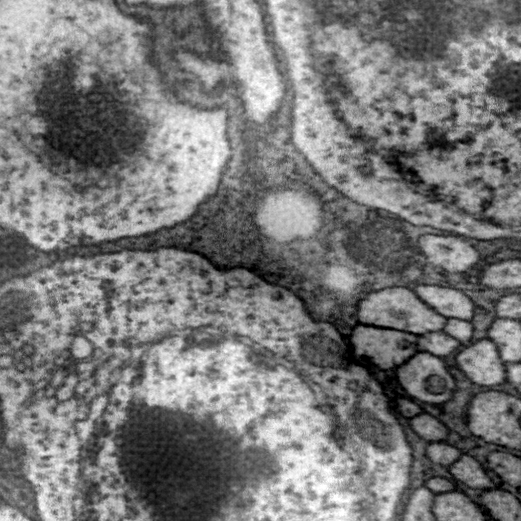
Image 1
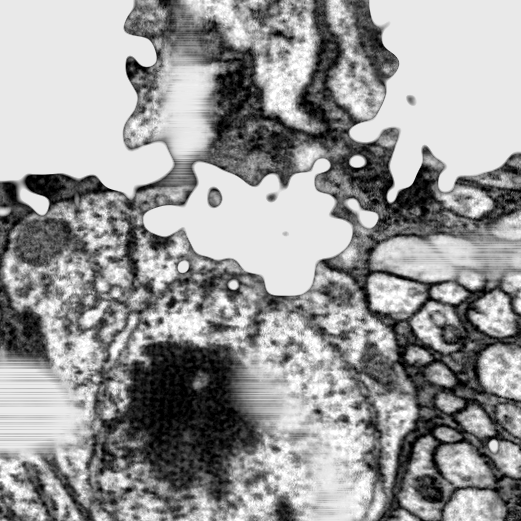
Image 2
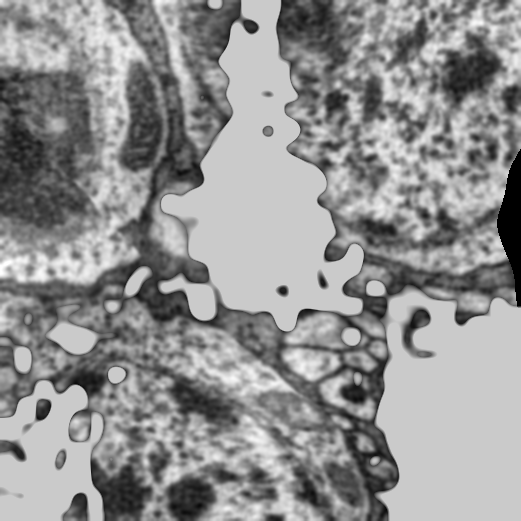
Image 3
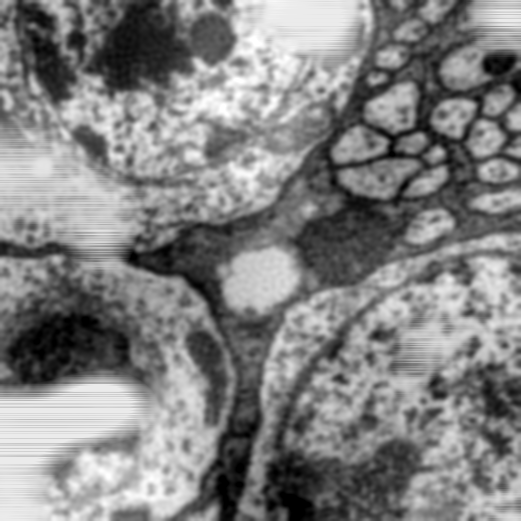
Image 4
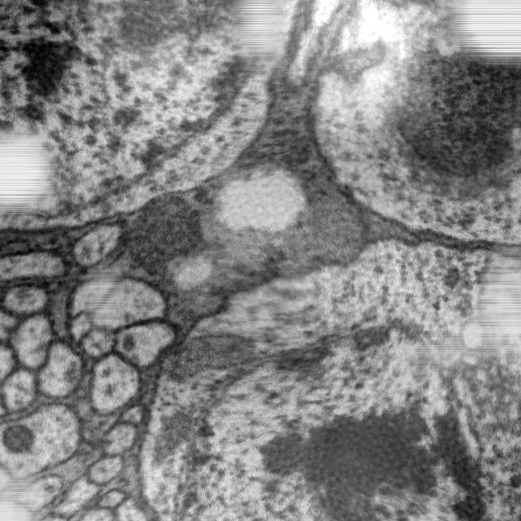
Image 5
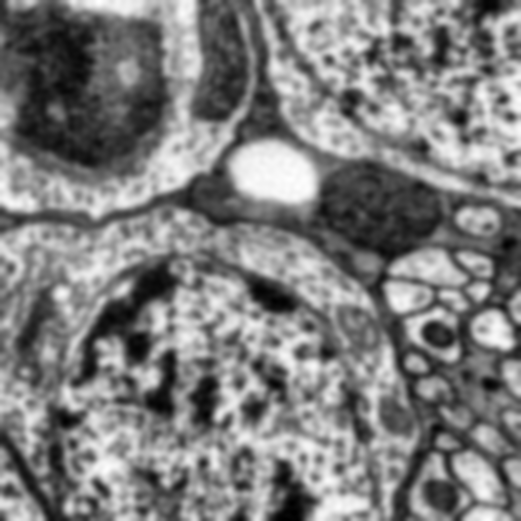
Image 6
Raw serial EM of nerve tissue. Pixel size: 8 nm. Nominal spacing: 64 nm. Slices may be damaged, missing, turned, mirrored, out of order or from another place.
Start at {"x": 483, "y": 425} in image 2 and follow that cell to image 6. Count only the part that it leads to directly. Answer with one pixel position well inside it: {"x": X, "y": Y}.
{"x": 491, "y": 439}

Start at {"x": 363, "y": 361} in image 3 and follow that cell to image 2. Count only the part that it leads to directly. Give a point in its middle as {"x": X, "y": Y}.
{"x": 450, "y": 295}

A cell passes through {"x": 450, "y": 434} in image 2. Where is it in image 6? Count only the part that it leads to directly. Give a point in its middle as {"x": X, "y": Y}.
{"x": 448, "y": 443}

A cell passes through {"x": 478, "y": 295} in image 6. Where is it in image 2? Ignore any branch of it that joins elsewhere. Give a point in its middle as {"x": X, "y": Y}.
{"x": 474, "y": 280}

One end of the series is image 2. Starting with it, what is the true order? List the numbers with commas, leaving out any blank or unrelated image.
2, 1, 5, 4, 3, 6

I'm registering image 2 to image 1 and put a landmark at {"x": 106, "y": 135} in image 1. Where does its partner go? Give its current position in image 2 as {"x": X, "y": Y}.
{"x": 134, "y": 70}

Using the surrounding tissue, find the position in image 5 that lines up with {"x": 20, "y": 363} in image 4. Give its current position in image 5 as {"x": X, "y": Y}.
{"x": 507, "y": 145}

